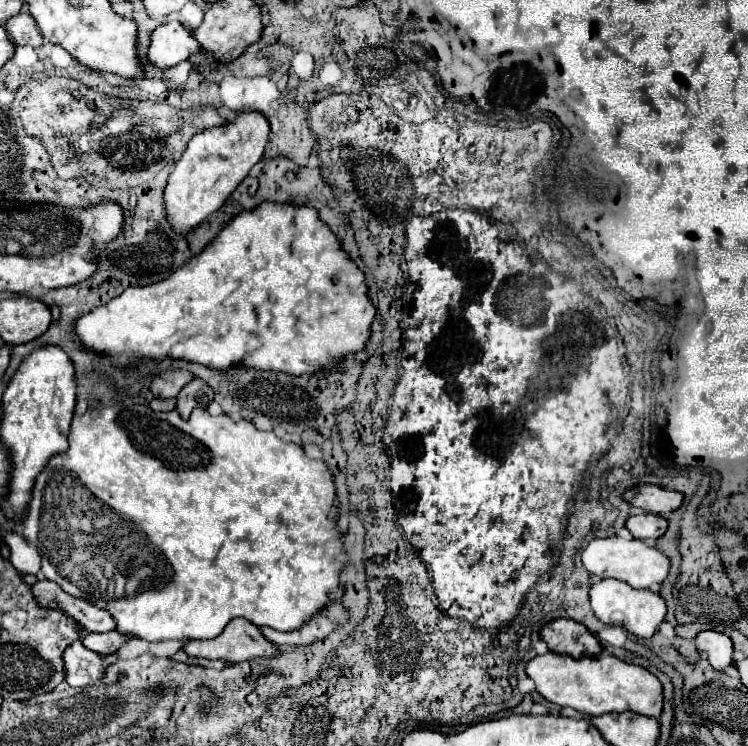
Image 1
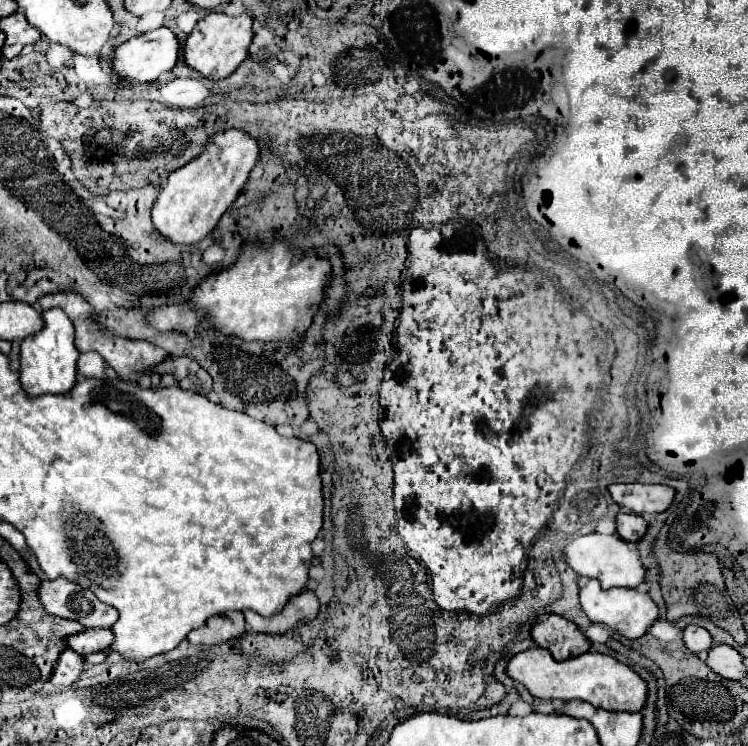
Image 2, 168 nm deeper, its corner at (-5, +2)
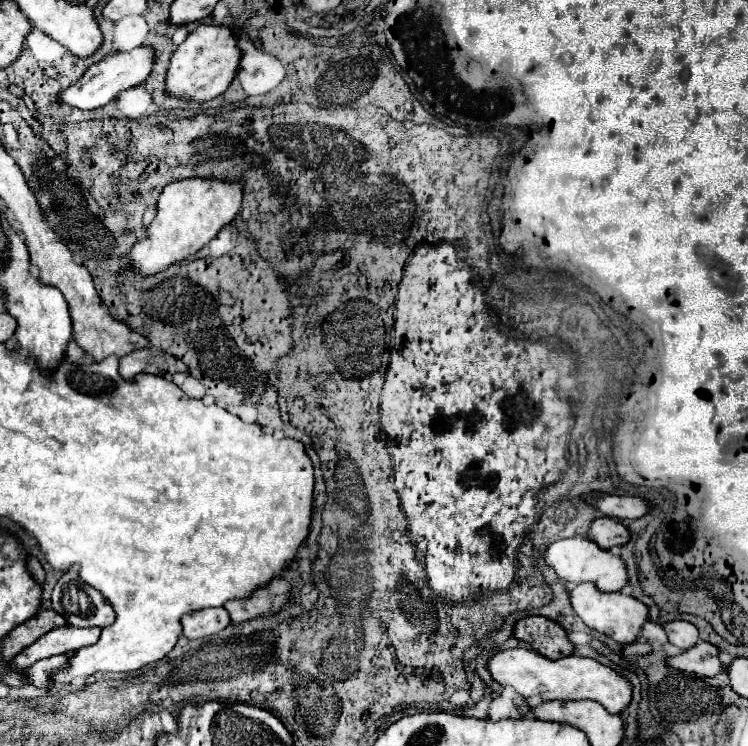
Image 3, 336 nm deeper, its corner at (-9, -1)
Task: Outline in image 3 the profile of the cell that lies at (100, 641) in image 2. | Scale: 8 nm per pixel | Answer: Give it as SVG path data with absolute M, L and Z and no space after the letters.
M66 625L66 627L60 627L60 629L52 629L46 635L42 635L36 643L26 647L22 653L18 653L16 659L12 661L12 665L16 669L26 669L40 659L60 655L60 653L78 651L80 647L88 647L88 645L96 643L98 637L100 637L98 627L80 629L80 627Z

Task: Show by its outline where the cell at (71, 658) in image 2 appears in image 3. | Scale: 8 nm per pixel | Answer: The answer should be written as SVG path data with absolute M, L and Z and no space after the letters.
M54 655L54 657L36 661L32 667L26 669L26 675L32 685L48 689L48 687L52 687L52 671L58 671L60 667L68 667L66 655Z

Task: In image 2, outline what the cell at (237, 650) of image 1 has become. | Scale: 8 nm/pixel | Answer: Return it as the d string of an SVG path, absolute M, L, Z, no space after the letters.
M224 612L220 616L212 616L204 628L196 628L188 634L190 644L218 644L230 638L238 638L244 634L244 616L240 612Z

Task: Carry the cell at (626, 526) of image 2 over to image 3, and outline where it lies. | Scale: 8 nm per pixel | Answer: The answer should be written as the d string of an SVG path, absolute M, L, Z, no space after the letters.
M600 517L592 521L590 527L590 537L602 547L602 549L610 549L614 545L626 545L632 537L630 529L626 525L622 525L618 519L608 519L608 517Z

